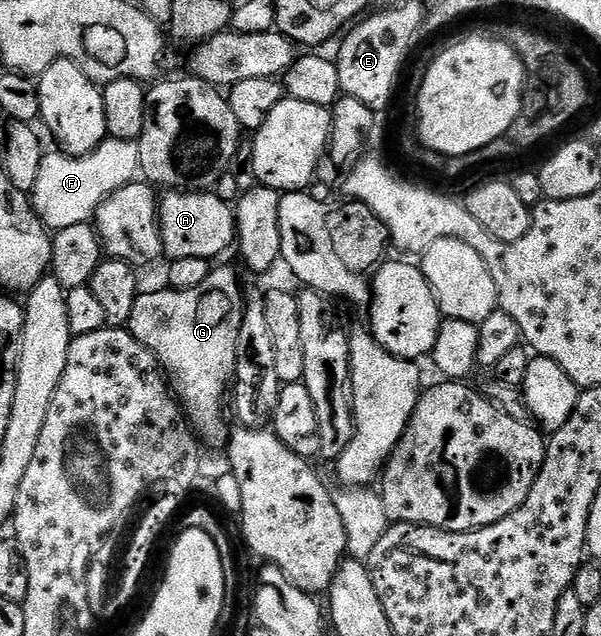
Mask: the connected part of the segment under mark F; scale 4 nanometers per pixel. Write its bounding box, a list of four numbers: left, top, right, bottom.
[30,137,140,232]

